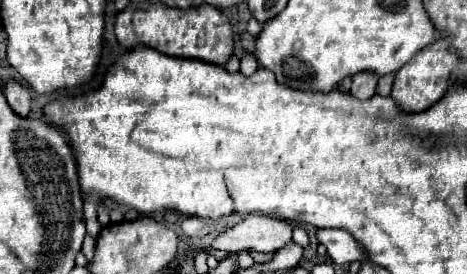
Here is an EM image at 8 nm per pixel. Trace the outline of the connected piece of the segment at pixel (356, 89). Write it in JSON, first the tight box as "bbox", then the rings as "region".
{"bbox":[351,71,377,99],"region":[[[361,71],[353,77],[351,83],[351,95],[355,95],[357,99],[369,99],[375,93],[377,87],[377,75],[371,71]]]}

